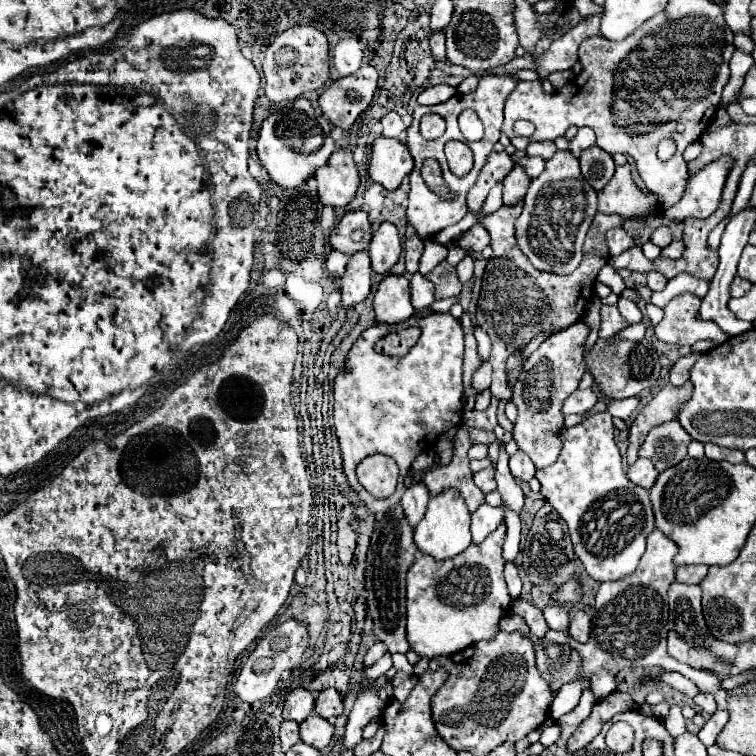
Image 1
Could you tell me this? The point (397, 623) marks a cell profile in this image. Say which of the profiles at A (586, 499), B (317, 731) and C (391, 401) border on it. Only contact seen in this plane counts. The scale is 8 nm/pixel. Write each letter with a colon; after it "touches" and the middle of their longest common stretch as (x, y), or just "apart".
A: apart
B: apart
C: touches (388, 510)

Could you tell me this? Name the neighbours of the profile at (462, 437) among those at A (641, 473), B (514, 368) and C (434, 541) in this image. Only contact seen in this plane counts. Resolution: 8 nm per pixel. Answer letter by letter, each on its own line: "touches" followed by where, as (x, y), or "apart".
A: apart
B: apart
C: touches (460, 495)

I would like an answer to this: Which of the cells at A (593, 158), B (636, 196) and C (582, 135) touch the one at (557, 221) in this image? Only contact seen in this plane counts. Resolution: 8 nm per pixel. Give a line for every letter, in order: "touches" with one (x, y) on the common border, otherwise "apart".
A: touches (584, 177)
B: touches (596, 202)
C: touches (574, 155)

